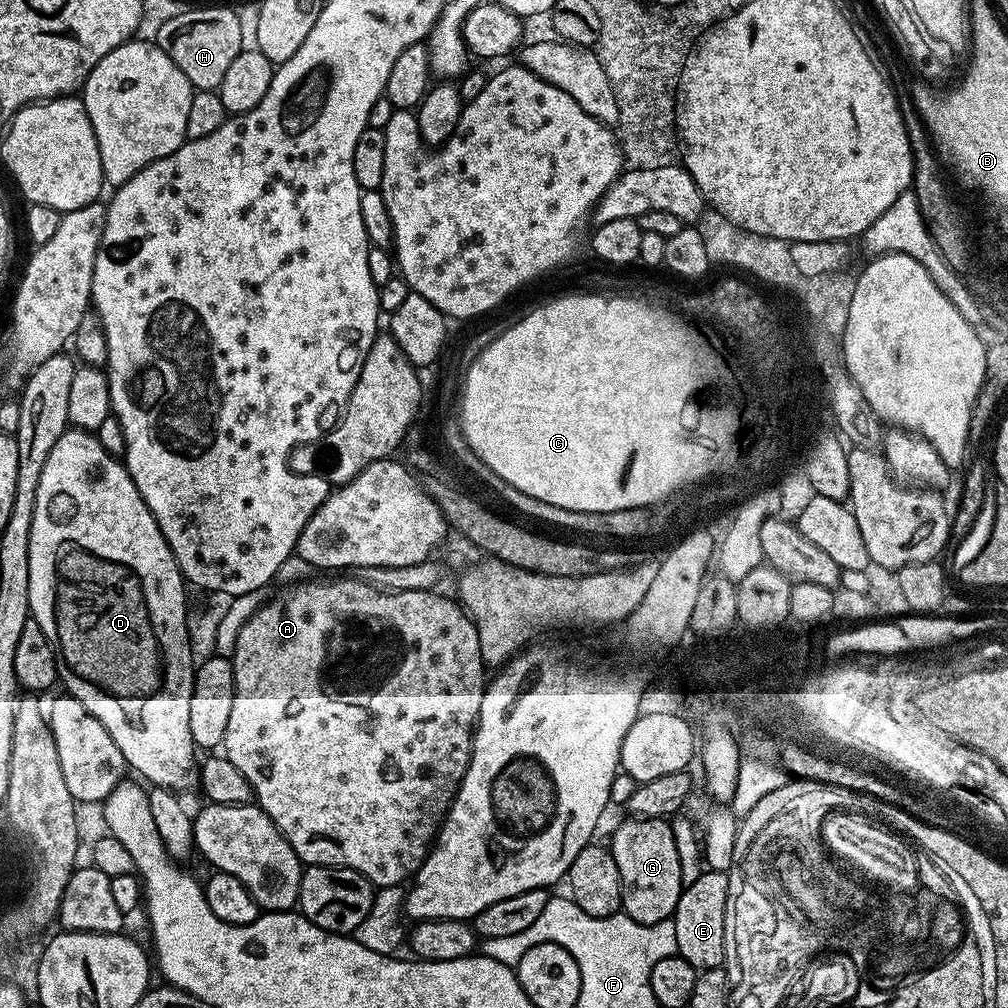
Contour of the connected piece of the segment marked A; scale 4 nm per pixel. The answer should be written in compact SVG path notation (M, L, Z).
M312 578L307 582L295 585L289 591L292 593L285 600L269 599L261 604L260 609L248 619L246 626L242 626L242 630L236 639L236 649L230 657L232 669L234 670L236 693L234 694L234 706L230 709L230 723L226 726L226 738L222 745L222 752L230 762L234 762L234 766L238 766L238 770L242 770L242 774L246 774L246 778L252 787L255 803L271 818L276 829L286 838L286 842L290 842L294 854L298 854L301 865L318 868L352 868L358 874L365 876L377 889L403 885L409 878L415 877L416 871L423 866L424 860L429 854L430 845L435 841L436 834L440 831L440 826L443 824L445 816L448 815L448 808L452 805L452 799L454 799L457 790L460 788L460 783L466 774L468 763L472 757L472 738L476 730L482 698L486 691L486 679L484 680L486 665L478 646L478 630L472 617L455 599L452 599L453 601L447 600L446 597L439 596L436 590L427 592L419 592L418 590L382 592L379 588L375 588L373 584L367 584L363 578L356 578L356 580L316 579Z

